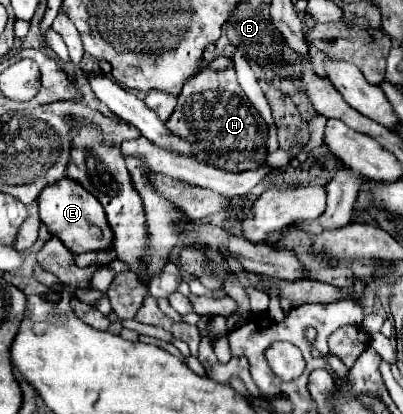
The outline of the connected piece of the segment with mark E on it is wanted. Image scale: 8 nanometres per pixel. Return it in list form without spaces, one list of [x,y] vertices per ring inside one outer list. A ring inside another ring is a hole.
[[[63,178],[39,194],[39,216],[49,234],[57,236],[73,254],[113,248],[113,230],[109,230],[109,222],[105,222],[101,202],[71,178]]]

